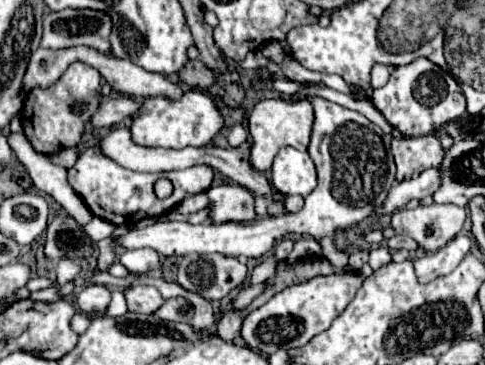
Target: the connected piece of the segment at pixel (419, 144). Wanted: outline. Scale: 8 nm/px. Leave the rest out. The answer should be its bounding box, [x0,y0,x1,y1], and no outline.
[391,135,445,181]

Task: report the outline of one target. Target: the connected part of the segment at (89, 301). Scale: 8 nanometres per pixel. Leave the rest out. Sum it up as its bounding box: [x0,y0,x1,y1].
[77,285,111,315]

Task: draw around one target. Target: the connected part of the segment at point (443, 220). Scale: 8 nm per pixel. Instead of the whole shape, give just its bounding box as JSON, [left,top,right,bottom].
[391,203,465,251]

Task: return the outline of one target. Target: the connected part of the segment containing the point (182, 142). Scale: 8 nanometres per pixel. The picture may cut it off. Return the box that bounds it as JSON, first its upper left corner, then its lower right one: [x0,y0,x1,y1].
[131,89,223,149]

